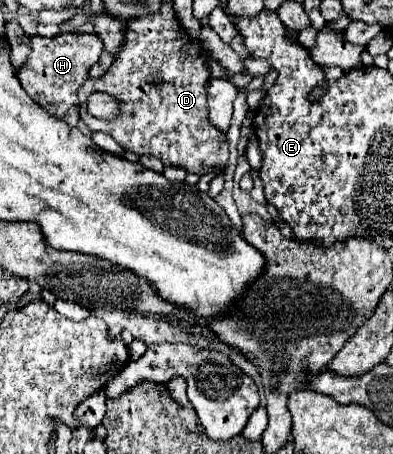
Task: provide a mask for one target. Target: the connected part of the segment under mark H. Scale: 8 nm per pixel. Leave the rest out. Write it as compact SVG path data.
M65 32L57 38L43 38L31 36L31 54L27 64L19 70L19 82L25 92L45 108L53 118L75 126L79 122L79 104L77 104L77 90L89 78L91 66L99 60L103 48L101 40L91 34L79 32Z

